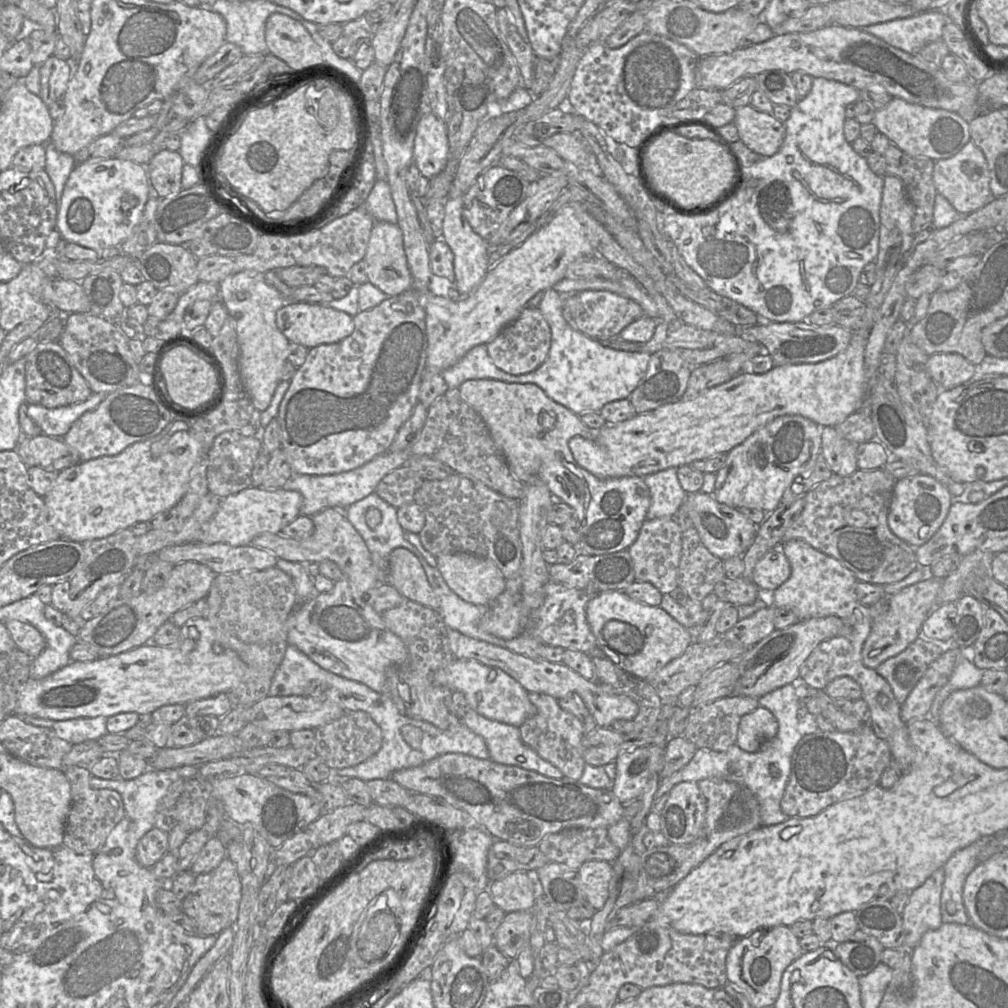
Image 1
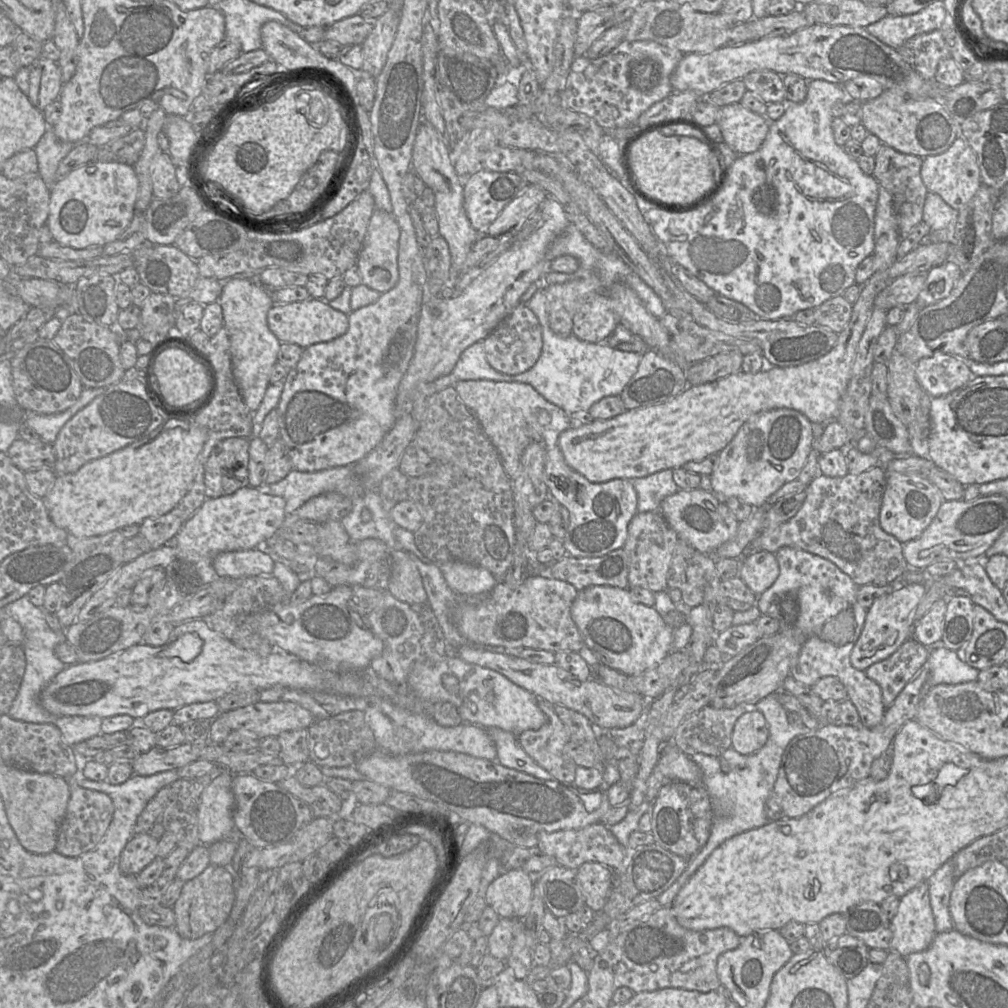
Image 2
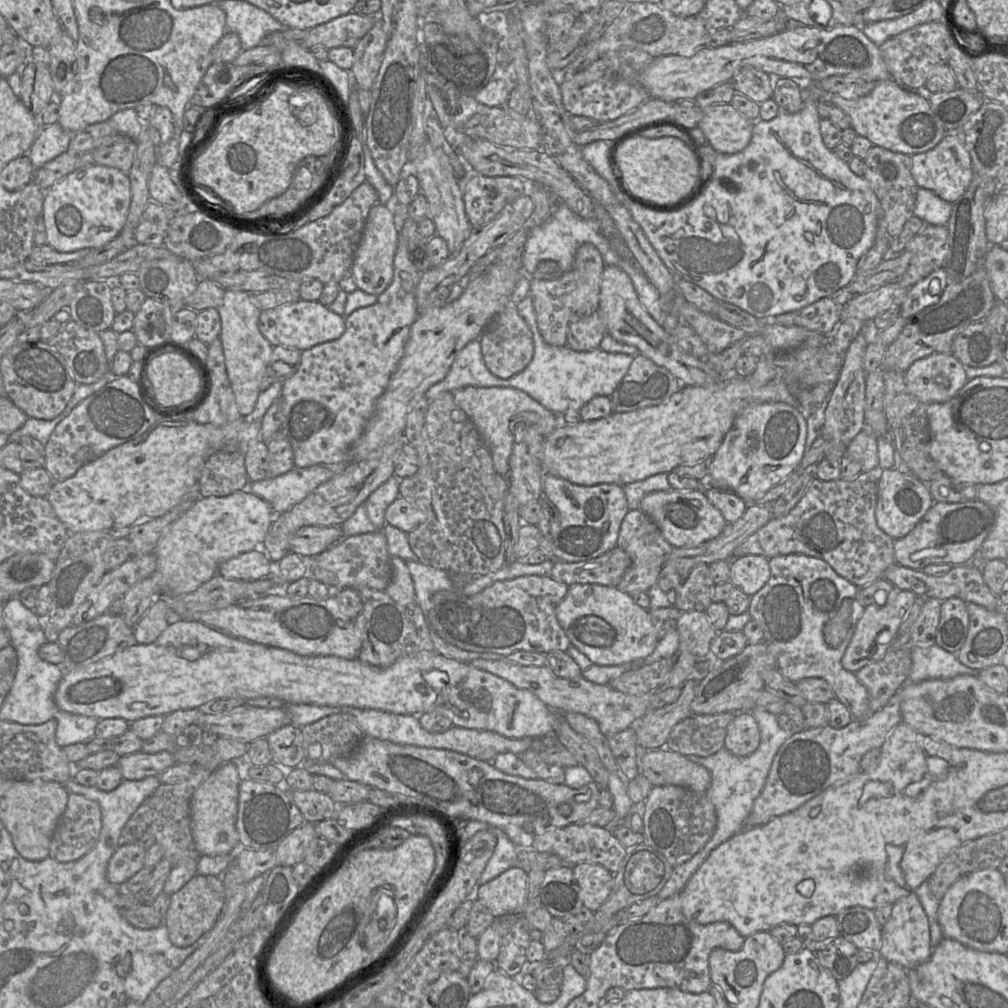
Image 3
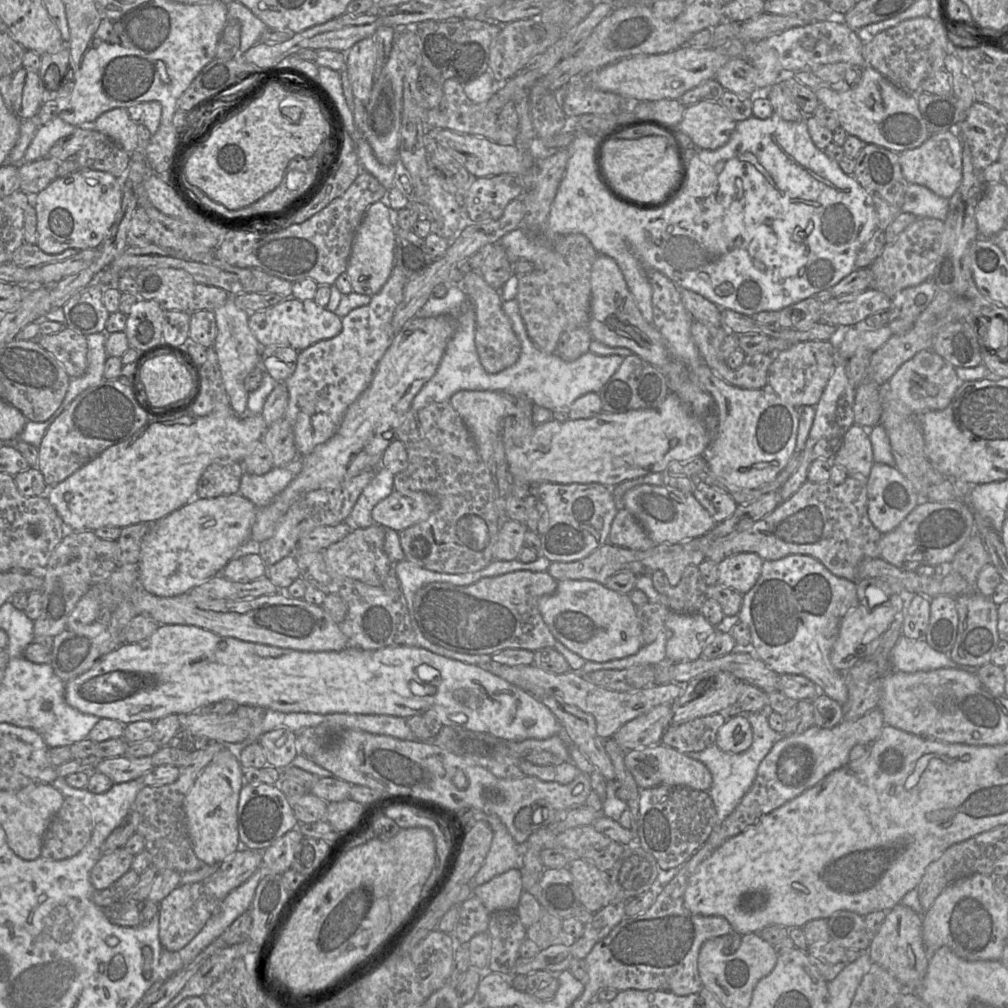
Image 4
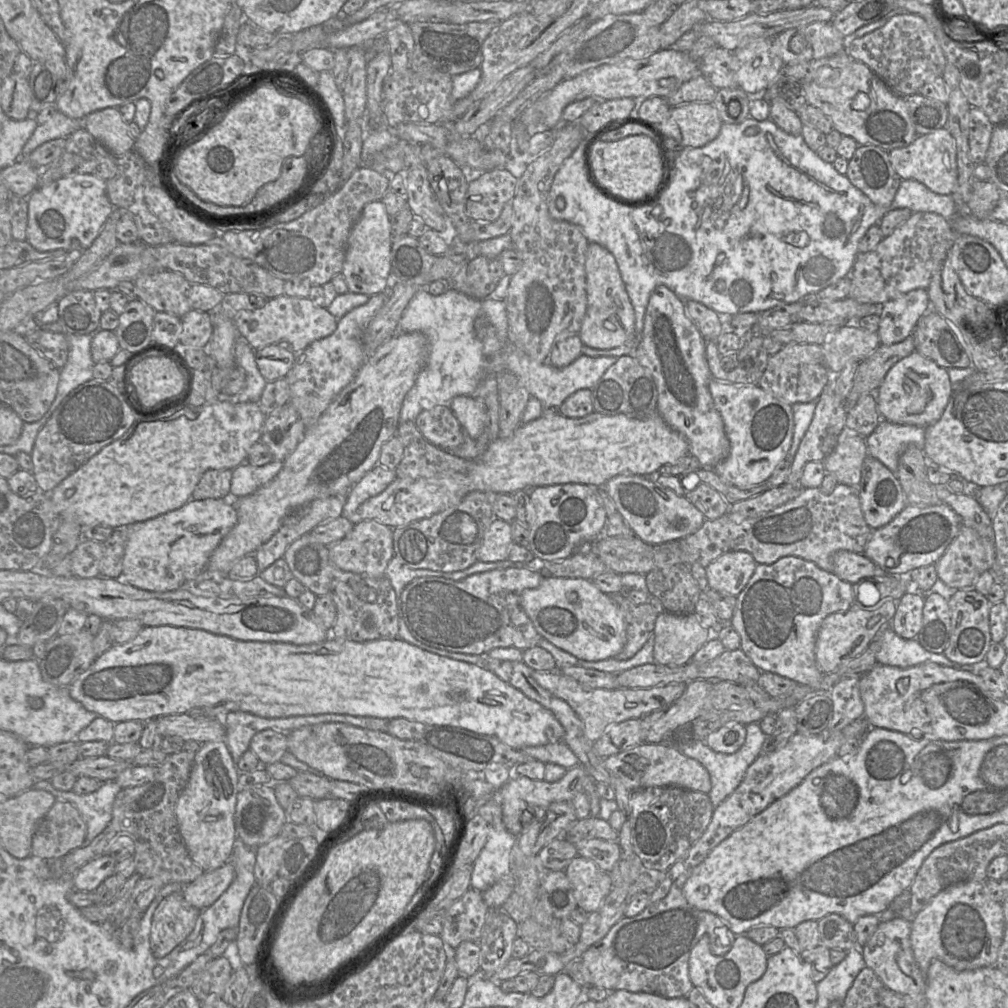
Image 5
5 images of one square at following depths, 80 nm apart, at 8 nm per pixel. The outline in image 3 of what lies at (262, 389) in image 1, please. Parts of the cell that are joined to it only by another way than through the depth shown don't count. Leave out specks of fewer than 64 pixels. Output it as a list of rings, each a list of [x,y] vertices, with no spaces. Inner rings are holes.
[[[226,290],[221,305],[217,308],[221,318],[221,340],[227,375],[243,417],[254,410],[260,394],[260,384],[269,366],[273,346],[259,330],[261,310],[254,304],[252,295],[245,291]]]

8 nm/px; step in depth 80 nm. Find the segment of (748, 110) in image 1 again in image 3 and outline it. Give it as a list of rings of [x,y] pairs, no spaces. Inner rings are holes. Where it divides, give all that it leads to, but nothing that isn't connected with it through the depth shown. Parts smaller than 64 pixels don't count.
[[[728,103],[703,108],[703,117],[697,127],[718,153],[737,154],[749,145],[753,126],[753,121]]]

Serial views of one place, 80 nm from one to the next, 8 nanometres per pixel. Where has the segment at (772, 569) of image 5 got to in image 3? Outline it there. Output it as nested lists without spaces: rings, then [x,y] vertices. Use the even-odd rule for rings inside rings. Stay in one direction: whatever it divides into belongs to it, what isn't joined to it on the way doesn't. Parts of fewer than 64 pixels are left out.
[[[788,554],[769,559],[770,578],[754,595],[750,596],[748,612],[763,630],[763,641],[776,657],[777,668],[787,679],[798,682],[804,678],[822,678],[833,688],[835,698],[843,703],[854,719],[870,715],[869,698],[866,687],[858,680],[855,673],[843,668],[842,657],[854,634],[856,624],[863,614],[864,607],[857,599],[859,588],[838,575],[824,560],[803,554]],[[845,599],[853,604],[852,625],[847,636],[837,647],[829,646],[823,636],[824,625],[841,607]]]

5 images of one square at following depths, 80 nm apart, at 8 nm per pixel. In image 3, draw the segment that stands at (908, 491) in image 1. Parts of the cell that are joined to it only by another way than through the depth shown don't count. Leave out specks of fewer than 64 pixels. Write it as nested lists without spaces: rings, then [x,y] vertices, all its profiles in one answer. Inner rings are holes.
[[[895,467],[881,469],[875,517],[878,527],[894,540],[906,536],[934,503],[927,484],[914,475]]]

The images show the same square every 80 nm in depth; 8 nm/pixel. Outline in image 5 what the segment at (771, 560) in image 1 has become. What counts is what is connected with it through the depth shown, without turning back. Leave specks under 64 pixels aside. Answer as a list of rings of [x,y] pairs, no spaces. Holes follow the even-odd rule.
[[[746,551],[722,554],[705,567],[709,589],[738,596],[752,577],[757,563]]]

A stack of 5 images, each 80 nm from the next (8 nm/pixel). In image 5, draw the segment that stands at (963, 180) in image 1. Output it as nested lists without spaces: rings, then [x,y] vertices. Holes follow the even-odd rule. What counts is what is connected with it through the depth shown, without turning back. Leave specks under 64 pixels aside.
[[[946,128],[918,136],[911,144],[889,151],[889,159],[901,179],[916,180],[935,193],[952,195],[958,186],[955,140]]]

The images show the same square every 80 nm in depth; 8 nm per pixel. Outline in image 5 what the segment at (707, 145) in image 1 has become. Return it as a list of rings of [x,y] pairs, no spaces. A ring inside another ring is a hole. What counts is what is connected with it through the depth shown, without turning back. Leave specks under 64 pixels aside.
[[[623,135],[613,141],[597,141],[584,149],[584,160],[596,184],[627,199],[644,199],[647,203],[659,195],[666,182],[664,151],[648,135]]]

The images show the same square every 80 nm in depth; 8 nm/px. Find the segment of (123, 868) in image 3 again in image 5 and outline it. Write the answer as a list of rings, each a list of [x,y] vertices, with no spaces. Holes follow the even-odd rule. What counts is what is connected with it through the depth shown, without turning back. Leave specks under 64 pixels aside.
[[[103,855],[82,866],[73,876],[73,886],[77,891],[93,892],[105,879],[115,874],[118,861]]]

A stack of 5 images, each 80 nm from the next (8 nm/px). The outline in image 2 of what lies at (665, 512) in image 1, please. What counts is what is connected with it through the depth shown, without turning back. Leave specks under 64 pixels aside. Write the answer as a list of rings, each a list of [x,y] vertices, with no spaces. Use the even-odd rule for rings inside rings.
[[[671,469],[631,481],[637,492],[638,512],[659,512],[661,502],[679,490]]]

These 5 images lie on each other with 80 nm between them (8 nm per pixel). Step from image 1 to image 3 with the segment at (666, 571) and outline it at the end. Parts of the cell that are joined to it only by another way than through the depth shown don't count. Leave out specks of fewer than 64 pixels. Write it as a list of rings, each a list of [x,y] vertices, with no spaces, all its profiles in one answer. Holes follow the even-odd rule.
[[[631,509],[622,520],[617,546],[629,554],[632,562],[617,586],[629,595],[634,592],[647,592],[654,584],[657,584],[665,559],[673,549],[658,526],[644,512]]]

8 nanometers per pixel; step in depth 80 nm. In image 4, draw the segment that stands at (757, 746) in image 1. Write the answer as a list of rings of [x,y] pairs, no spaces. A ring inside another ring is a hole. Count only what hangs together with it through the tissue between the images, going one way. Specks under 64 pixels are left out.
[[[737,715],[728,719],[718,730],[715,745],[724,752],[740,754],[753,742],[753,732],[748,717]]]

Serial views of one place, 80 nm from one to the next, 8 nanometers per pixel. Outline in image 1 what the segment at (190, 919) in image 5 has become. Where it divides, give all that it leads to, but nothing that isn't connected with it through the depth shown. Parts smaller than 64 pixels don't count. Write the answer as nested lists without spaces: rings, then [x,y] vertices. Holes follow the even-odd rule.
[[[226,857],[215,869],[196,875],[189,894],[182,900],[182,911],[195,923],[199,935],[218,935],[233,927],[242,898],[242,883],[236,865]]]

